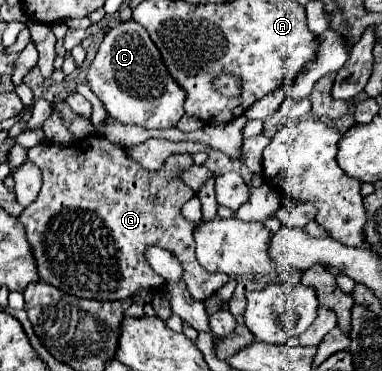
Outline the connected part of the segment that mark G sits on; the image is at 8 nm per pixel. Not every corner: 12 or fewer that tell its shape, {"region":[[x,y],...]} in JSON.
{"region":[[92,134],[28,150],[22,210],[40,280],[126,300],[182,260],[196,300],[230,280],[194,258],[190,154],[152,172]]}

